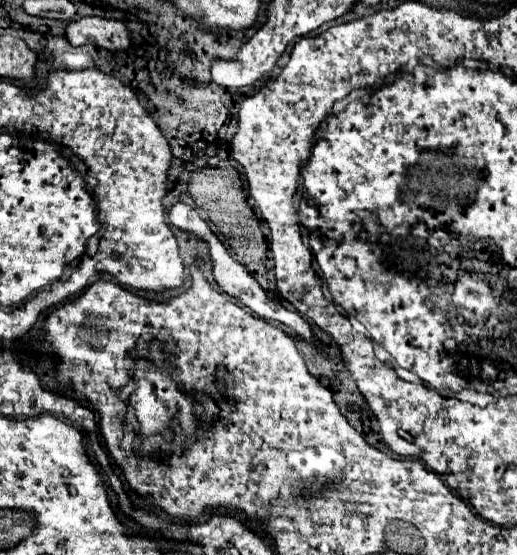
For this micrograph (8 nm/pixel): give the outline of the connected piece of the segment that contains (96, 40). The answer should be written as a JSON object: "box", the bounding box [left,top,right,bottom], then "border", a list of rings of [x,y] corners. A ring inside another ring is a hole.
{"box":[66,16,130,52],"border":[[[100,16],[78,18],[66,26],[66,38],[72,46],[96,44],[110,52],[130,48],[130,32],[120,20],[106,20]]]}

